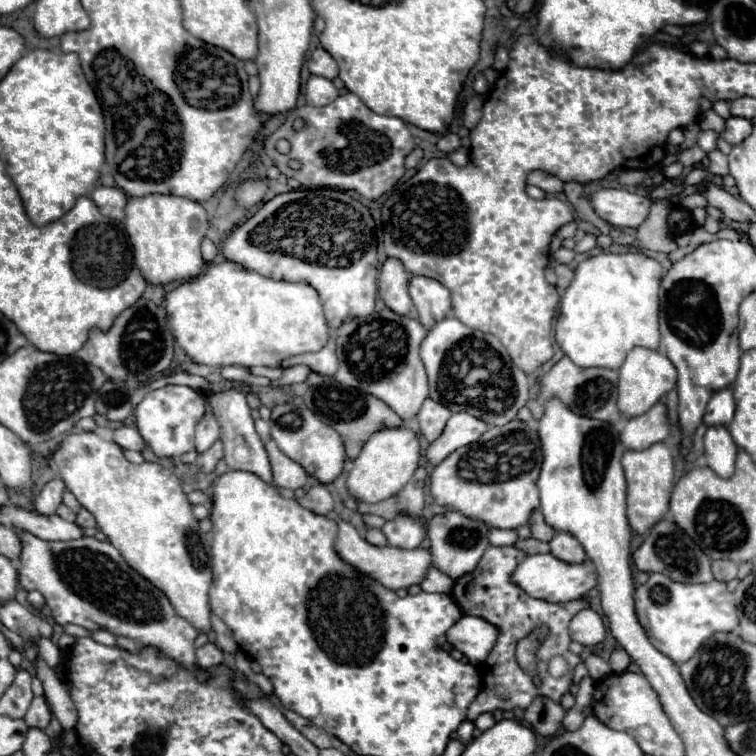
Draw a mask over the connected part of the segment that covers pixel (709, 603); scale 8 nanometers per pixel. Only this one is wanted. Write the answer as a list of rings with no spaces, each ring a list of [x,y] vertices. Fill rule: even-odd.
[[[650,574],[648,582],[636,588],[636,612],[648,632],[650,642],[676,664],[686,662],[696,654],[700,642],[714,632],[728,632],[738,628],[738,610],[734,594],[728,592],[724,582],[712,580],[708,584],[682,584],[664,574]]]

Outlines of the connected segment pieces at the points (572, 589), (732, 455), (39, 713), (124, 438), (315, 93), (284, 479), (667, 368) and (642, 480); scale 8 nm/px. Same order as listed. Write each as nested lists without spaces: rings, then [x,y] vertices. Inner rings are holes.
[[[534,554],[526,556],[516,566],[516,570],[512,572],[512,582],[532,598],[542,598],[546,602],[570,602],[582,598],[588,590],[596,586],[596,574],[590,560],[582,564],[562,564],[552,554]]]
[[[708,426],[704,434],[704,458],[706,464],[716,470],[722,478],[730,478],[734,470],[738,448],[732,442],[732,436],[728,434],[726,426]]]
[[[38,696],[32,700],[32,704],[24,716],[24,722],[32,728],[46,728],[50,718],[52,718],[52,714],[50,714],[50,708],[48,708],[44,696]]]
[[[122,426],[114,430],[114,442],[120,444],[124,450],[144,450],[146,442],[134,426]]]
[[[310,76],[306,84],[306,104],[310,106],[326,106],[328,102],[334,102],[338,96],[336,86],[332,80],[322,76]]]
[[[266,440],[264,446],[266,446],[266,452],[270,456],[274,484],[282,486],[282,488],[290,488],[290,490],[302,488],[306,484],[306,480],[308,480],[306,470],[298,462],[290,460],[286,454],[282,454],[274,440]]]
[[[636,346],[628,352],[618,374],[620,374],[618,406],[626,418],[634,418],[636,414],[644,414],[644,410],[652,408],[656,402],[660,402],[660,398],[666,392],[676,388],[676,376],[678,376],[674,364],[668,360],[666,354],[662,354],[658,350],[650,350],[650,348],[640,348],[640,346]]]
[[[654,444],[648,450],[628,450],[622,456],[622,468],[628,482],[628,522],[636,534],[644,534],[668,512],[668,502],[674,486],[674,454],[666,444]]]

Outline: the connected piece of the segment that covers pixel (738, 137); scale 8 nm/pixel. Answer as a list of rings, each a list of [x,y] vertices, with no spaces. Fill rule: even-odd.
[[[730,116],[726,120],[726,128],[722,132],[722,138],[728,142],[728,144],[740,144],[748,134],[752,132],[752,122],[746,120],[746,118],[736,118],[736,116]]]

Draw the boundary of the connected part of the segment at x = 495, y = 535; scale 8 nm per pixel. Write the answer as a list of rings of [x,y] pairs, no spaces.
[[[490,530],[490,544],[492,546],[510,546],[518,540],[514,530]]]

